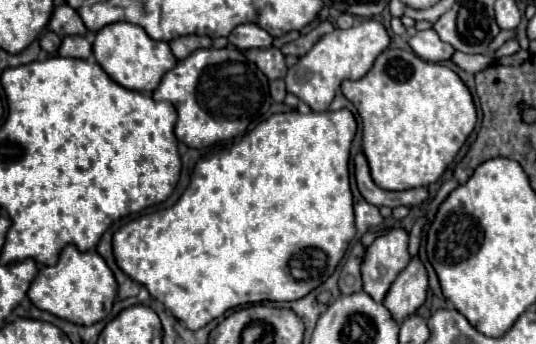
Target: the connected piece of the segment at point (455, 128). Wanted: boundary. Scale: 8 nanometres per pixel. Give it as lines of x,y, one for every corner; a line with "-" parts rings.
384,50
366,76
342,82
342,94
358,108
362,118
362,146
370,164
372,180
386,190
410,190
434,184
452,164
478,120
472,94
460,76
448,66
418,58
410,50

